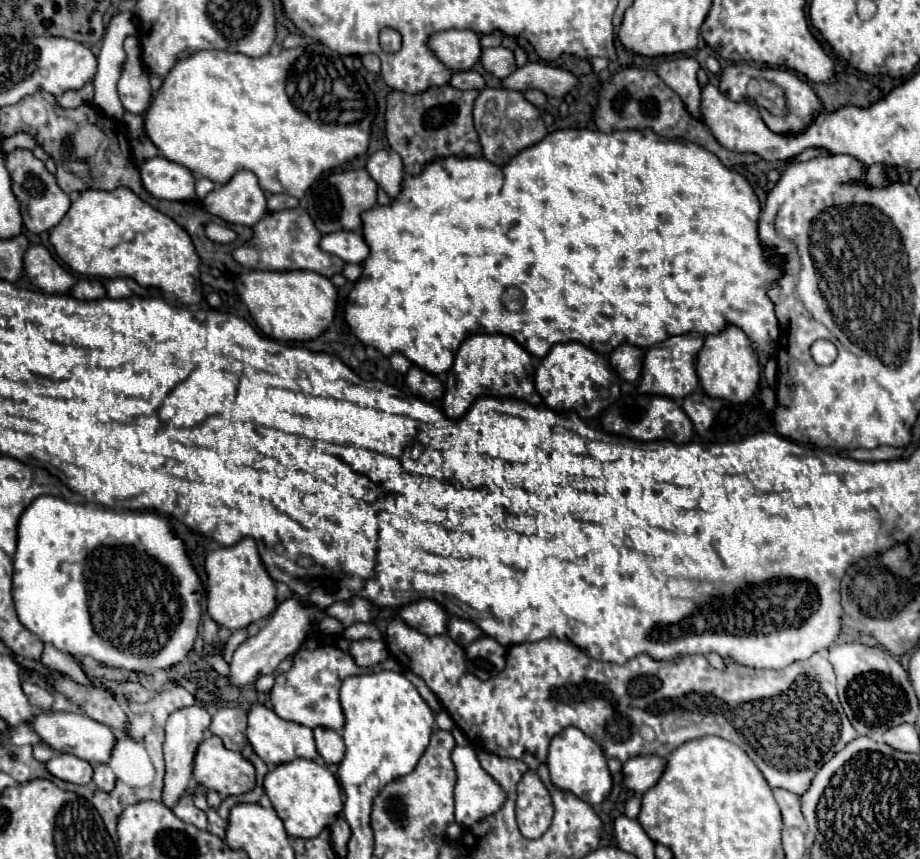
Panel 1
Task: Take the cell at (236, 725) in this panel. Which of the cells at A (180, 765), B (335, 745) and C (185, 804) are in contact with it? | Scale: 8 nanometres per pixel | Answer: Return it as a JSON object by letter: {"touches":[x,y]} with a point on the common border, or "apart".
{"A":{"touches":[210,719]},"B":"apart","C":"apart"}

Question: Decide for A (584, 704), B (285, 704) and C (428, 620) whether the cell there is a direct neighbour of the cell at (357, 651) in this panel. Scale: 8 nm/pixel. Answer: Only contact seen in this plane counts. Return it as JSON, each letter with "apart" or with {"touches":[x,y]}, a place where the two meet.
{"A":{"touches":[386,646]},"B":{"touches":[351,655]},"C":"apart"}

